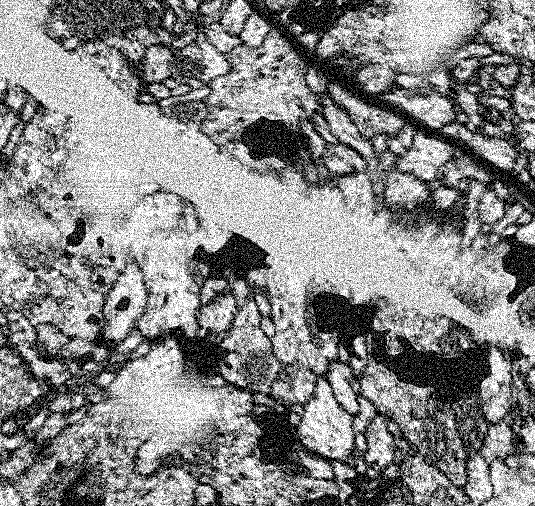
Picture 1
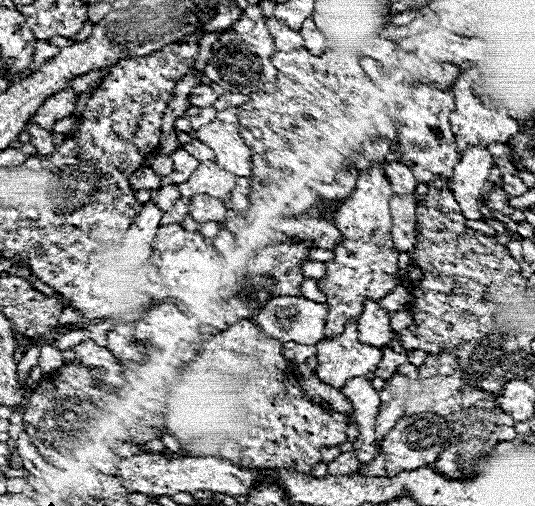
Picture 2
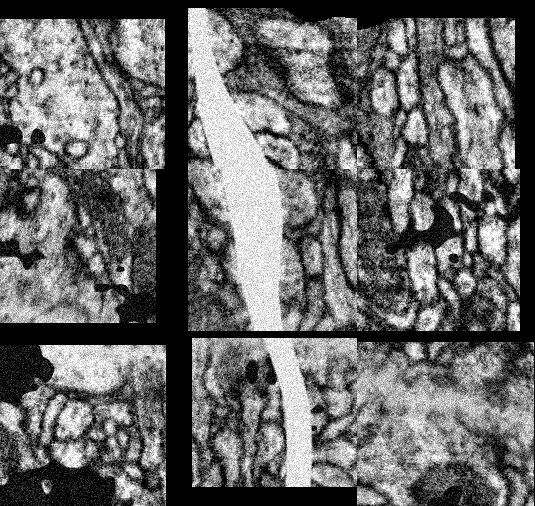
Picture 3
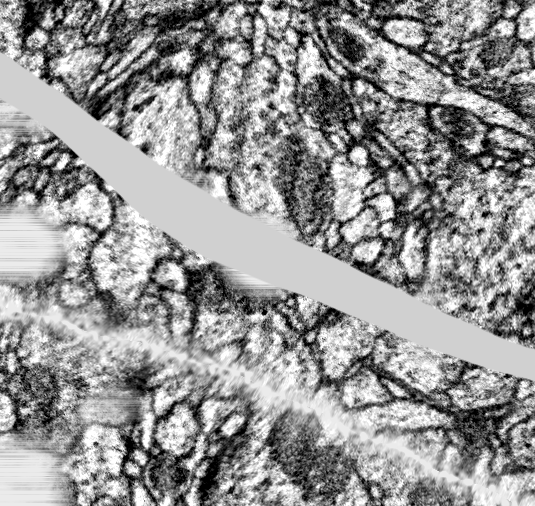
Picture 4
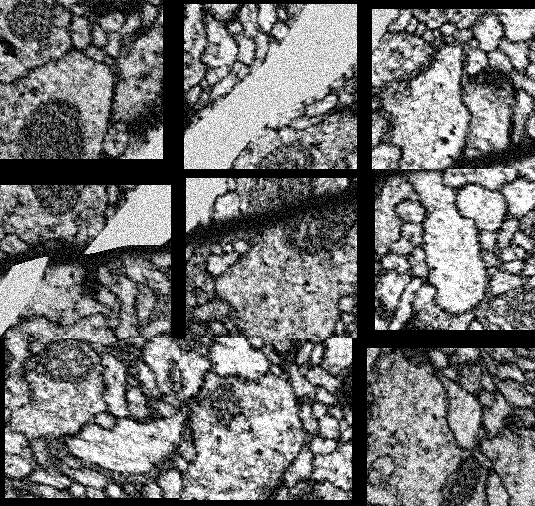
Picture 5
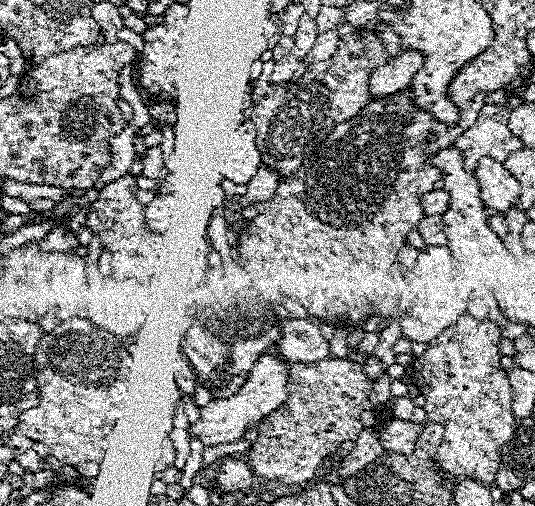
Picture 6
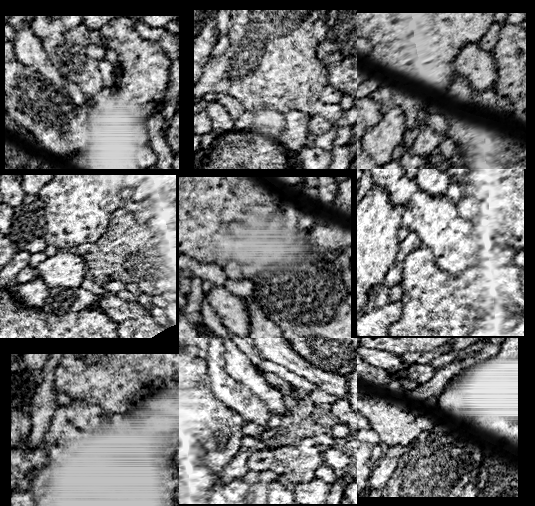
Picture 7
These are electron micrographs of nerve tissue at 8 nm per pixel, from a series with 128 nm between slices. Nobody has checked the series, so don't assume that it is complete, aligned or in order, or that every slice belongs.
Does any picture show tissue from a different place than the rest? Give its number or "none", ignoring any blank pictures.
3

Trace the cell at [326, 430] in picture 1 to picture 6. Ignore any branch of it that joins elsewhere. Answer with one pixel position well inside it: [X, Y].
[441, 305]

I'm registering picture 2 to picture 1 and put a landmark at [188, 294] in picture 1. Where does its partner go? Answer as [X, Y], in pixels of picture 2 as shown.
[192, 263]

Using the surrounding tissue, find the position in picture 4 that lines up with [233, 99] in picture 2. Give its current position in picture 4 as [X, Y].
[336, 144]

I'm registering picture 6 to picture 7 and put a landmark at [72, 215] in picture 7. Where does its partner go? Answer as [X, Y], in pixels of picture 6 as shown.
[477, 434]

